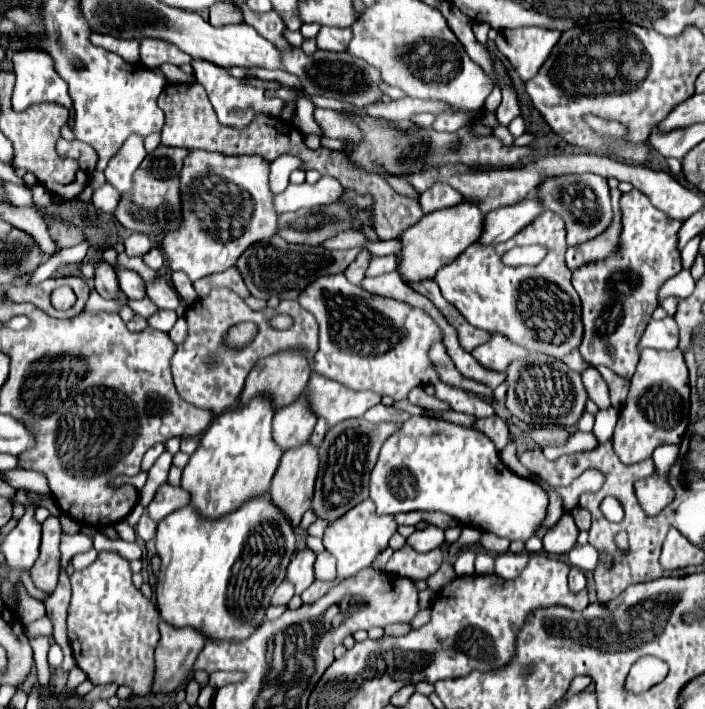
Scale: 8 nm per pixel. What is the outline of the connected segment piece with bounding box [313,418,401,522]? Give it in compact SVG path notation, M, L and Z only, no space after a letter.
M351 418L343 420L341 424L329 428L325 434L323 444L319 446L319 474L315 482L315 496L313 496L313 512L323 520L337 520L347 510L357 506L359 502L369 498L369 474L377 462L379 448L391 436L397 432L401 424L371 424L363 418Z

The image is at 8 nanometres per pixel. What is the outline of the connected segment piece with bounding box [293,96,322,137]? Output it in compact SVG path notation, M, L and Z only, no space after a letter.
M305 96L300 97L296 102L297 111L295 113L293 123L303 134L315 134L322 137L321 129L313 118L315 106L312 105L313 103Z

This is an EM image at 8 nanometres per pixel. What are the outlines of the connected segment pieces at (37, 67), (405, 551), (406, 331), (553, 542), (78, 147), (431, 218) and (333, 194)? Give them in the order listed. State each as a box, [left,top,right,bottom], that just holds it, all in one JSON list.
[[11,50,73,112],[385,544,443,580],[299,274,493,418],[543,514,577,556],[57,138,97,174],[397,202,485,282],[273,176,345,214]]

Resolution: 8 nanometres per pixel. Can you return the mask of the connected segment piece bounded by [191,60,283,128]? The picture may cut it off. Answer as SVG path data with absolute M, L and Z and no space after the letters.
M193 60L191 66L193 66L195 80L207 90L209 100L211 100L221 124L235 126L235 128L245 128L257 112L267 114L267 116L279 116L279 112L283 108L283 100L279 100L279 98L267 100L265 94L263 94L265 90L247 84L247 78L235 78L235 76L229 74L227 68L219 68L217 64L209 64L205 60Z

